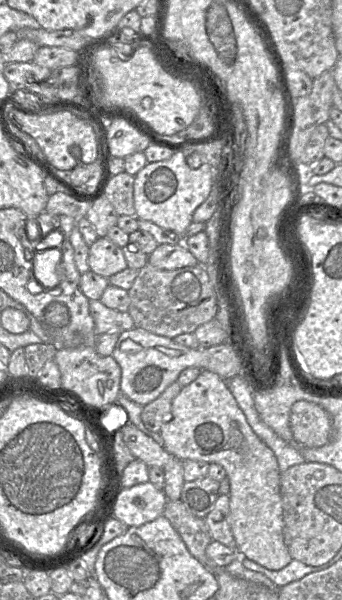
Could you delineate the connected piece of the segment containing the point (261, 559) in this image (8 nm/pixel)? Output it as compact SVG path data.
M201 370L200 375L187 386L182 387L173 399L171 411L159 431L164 449L180 460L216 463L226 471L230 482L229 523L240 556L245 556L270 570L287 566L292 557L284 542L280 474L274 452L255 434L243 411L230 392L225 380L219 375Z

